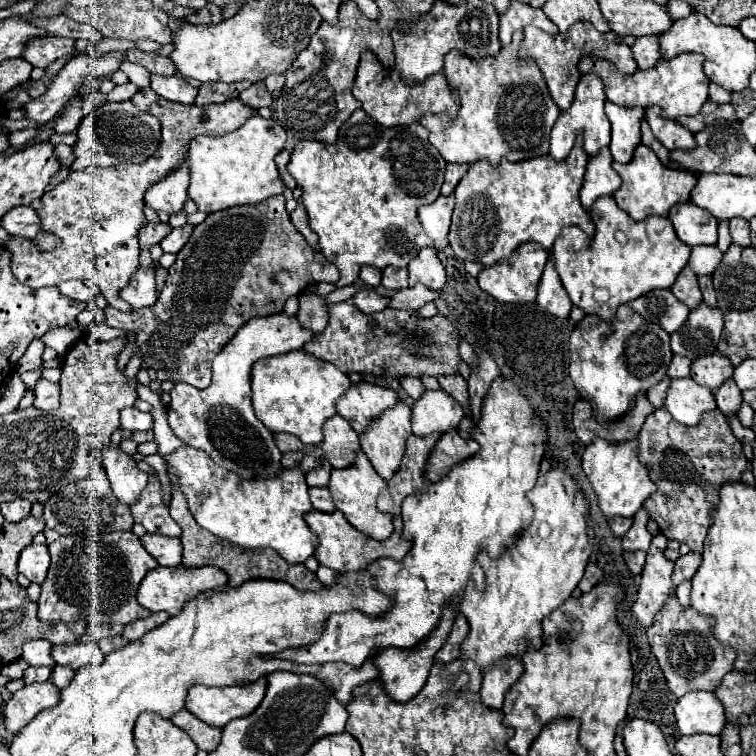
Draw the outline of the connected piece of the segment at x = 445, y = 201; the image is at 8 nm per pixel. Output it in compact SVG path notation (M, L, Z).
M454 194L450 196L438 196L434 204L426 204L418 208L418 218L424 226L424 232L436 242L436 250L442 250L448 246L448 228L450 228L450 216L454 210Z

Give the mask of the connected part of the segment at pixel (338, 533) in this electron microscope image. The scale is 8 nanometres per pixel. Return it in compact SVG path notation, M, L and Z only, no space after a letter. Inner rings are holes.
M310 510L304 516L308 528L318 536L320 546L316 548L316 558L322 566L332 568L334 572L346 572L346 570L364 570L366 566L370 566L372 562L376 562L378 558L390 556L396 560L402 560L408 550L410 550L410 542L406 538L402 538L400 532L394 532L390 538L386 538L384 542L378 542L374 538L364 536L360 530L356 530L354 526L348 524L348 520L344 518L342 512L318 512L318 510Z

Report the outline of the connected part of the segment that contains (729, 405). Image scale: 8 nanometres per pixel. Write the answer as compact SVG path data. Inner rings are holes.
M726 380L716 392L714 392L714 398L716 398L716 404L718 404L718 410L726 416L738 412L740 404L742 404L742 392L738 390L738 386L734 384L734 380Z

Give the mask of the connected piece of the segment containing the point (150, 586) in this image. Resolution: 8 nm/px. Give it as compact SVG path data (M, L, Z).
M158 566L154 570L150 570L140 588L138 588L138 602L140 606L148 608L150 612L168 612L170 616L178 614L182 610L182 606L196 598L200 592L204 590L212 590L212 588L218 588L218 586L224 586L228 582L228 576L226 572L222 572L220 568L214 568L214 566L202 566L202 568L186 568L186 566L174 566L174 568L166 568L166 566Z

